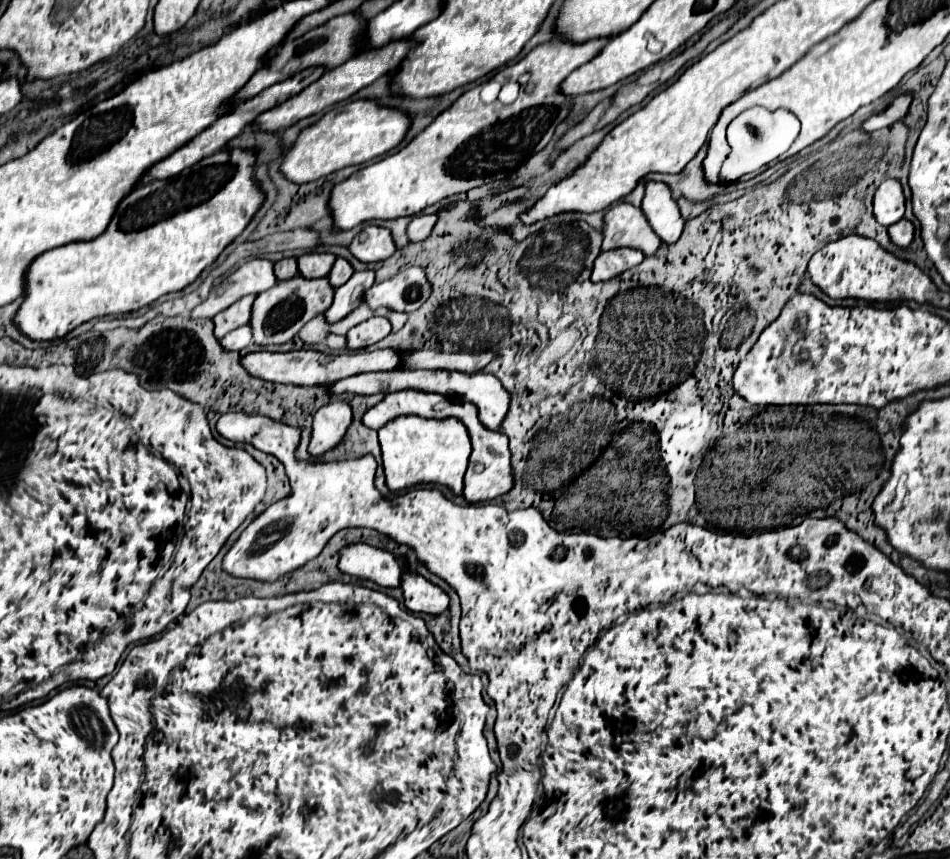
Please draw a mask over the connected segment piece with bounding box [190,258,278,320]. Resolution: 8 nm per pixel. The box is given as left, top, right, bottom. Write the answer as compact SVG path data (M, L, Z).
M250 258L228 278L224 278L220 286L214 286L210 296L190 312L190 318L212 318L242 296L260 294L272 288L276 282L278 280L274 280L274 264L270 260Z

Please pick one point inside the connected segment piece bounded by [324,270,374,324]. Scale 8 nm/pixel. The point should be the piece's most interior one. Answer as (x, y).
(348, 296)

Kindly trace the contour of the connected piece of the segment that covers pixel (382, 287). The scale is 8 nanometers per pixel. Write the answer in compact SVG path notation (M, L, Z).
M412 266L380 284L374 284L374 288L366 292L364 302L372 310L384 306L398 312L414 312L428 300L430 292L432 286L424 274L424 268Z

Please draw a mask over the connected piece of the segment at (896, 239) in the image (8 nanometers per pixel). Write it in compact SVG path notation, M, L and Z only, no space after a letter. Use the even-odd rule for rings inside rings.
M902 218L902 220L898 220L896 224L892 224L892 226L888 228L888 232L890 232L890 240L892 240L896 246L906 248L906 246L912 242L912 238L914 238L914 224L912 224L910 220Z

